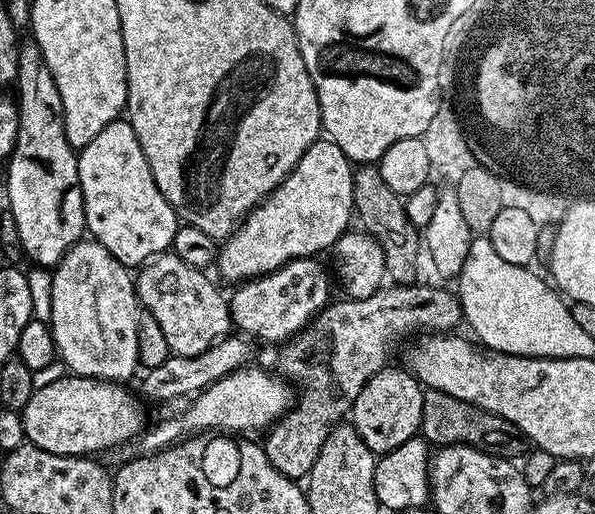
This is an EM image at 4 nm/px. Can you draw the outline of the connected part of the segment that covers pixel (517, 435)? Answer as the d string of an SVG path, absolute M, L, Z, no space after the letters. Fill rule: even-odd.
M430 389L423 392L421 405L421 435L431 445L462 445L488 451L490 455L500 455L503 459L514 460L515 455L522 456L525 451L525 436L505 417L489 413L469 401L449 397L443 391Z

